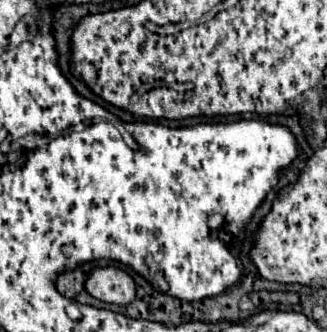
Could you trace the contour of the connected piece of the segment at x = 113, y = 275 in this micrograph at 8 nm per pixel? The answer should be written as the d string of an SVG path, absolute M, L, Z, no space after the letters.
M95 267L87 281L85 289L95 299L105 303L131 303L135 299L135 281L133 277L119 267Z

